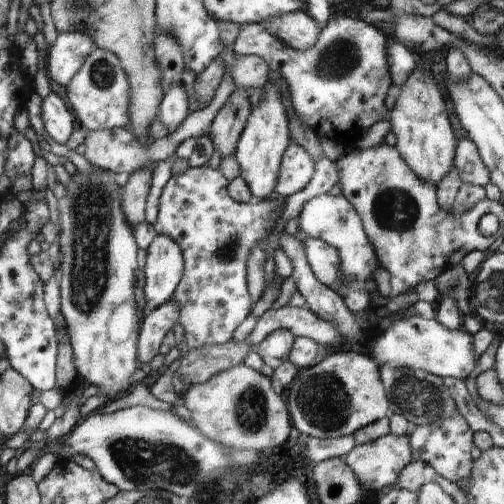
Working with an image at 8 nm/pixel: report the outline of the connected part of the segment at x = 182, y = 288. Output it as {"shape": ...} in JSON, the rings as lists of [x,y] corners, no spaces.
{"shape":[[[189,166],[184,174],[174,174],[169,178],[159,198],[157,220],[153,227],[157,234],[166,234],[179,243],[185,260],[183,278],[175,290],[173,301],[180,306],[179,323],[185,328],[184,339],[189,350],[230,342],[234,330],[251,314],[253,302],[246,280],[248,252],[272,232],[272,226],[275,226],[284,205],[283,197],[255,200],[250,204],[236,202],[227,190],[229,184],[230,181],[219,168]]]}

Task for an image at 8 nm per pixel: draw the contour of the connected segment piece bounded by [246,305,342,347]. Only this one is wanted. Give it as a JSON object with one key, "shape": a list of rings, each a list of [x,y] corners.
{"shape":[[[284,305],[277,310],[264,311],[258,317],[256,326],[247,336],[246,342],[254,346],[258,345],[276,330],[288,330],[295,337],[310,338],[320,347],[331,347],[342,339],[342,334],[332,322],[318,318],[308,307],[298,308]]]}

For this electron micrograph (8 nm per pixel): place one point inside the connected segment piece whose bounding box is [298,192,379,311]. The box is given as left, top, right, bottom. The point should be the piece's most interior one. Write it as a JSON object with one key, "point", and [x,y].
{"point":[333,219]}

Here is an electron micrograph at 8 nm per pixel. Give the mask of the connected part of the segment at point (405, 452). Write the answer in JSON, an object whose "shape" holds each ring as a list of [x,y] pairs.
{"shape":[[[388,433],[378,440],[372,442],[355,445],[355,447],[342,460],[354,470],[356,478],[360,481],[361,488],[378,492],[382,488],[392,486],[394,482],[399,480],[402,470],[406,468],[412,460],[412,447],[408,435],[400,436]]]}

